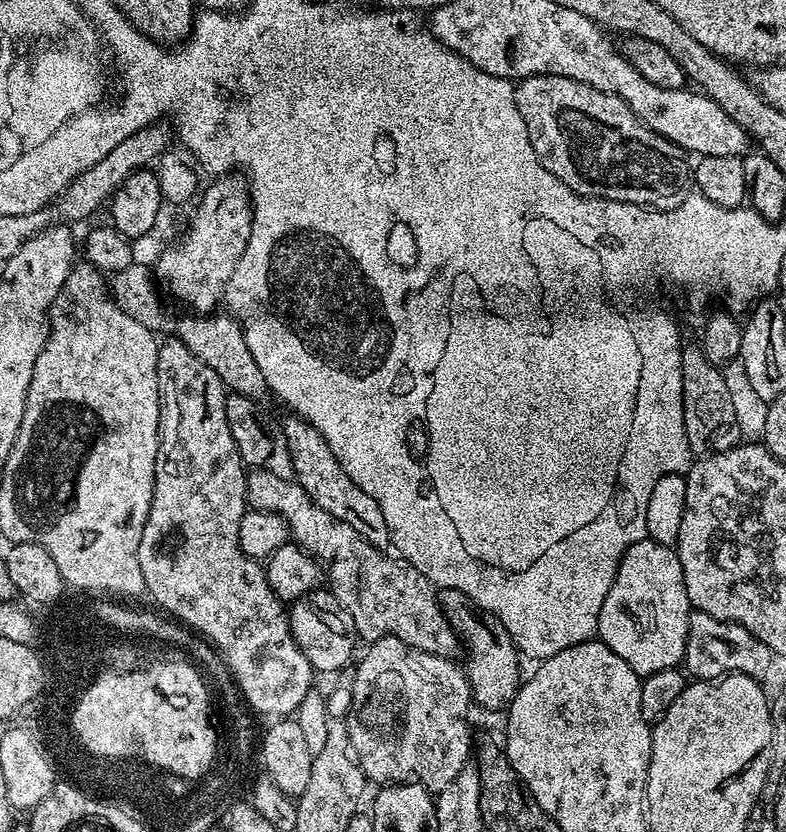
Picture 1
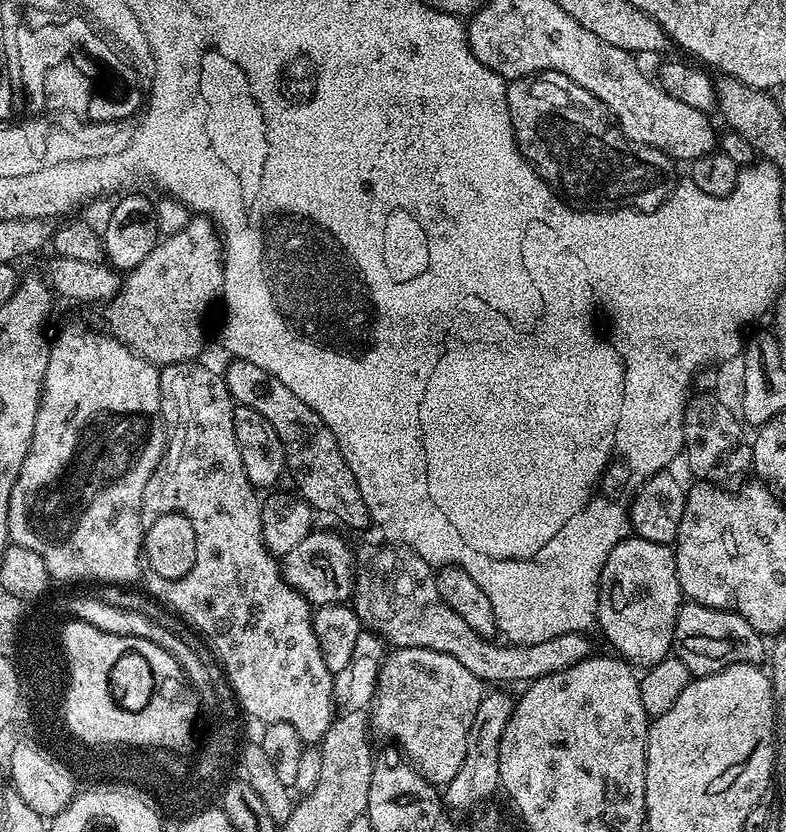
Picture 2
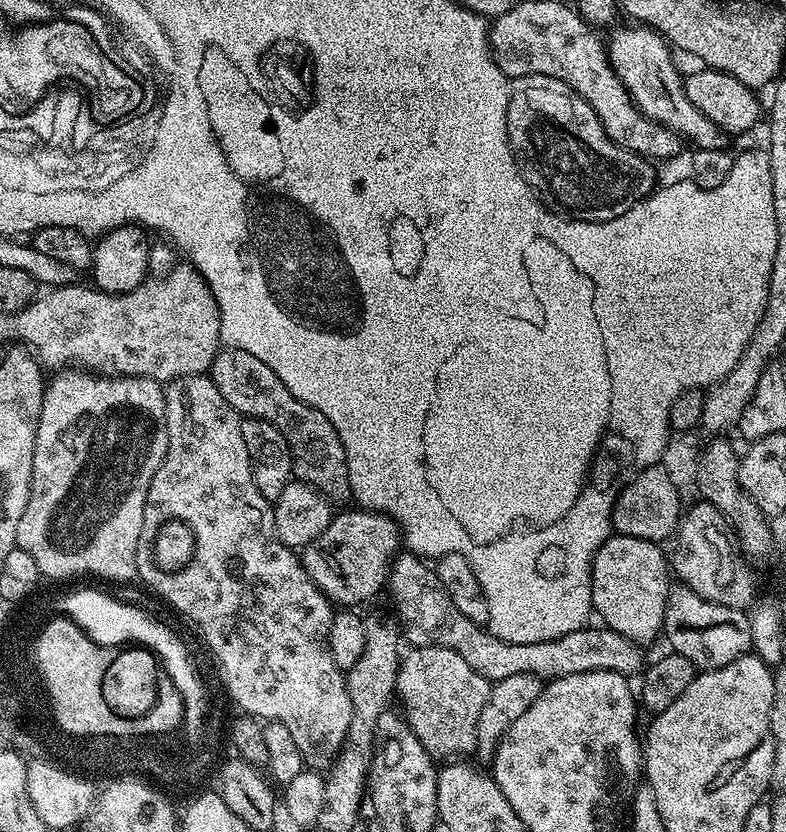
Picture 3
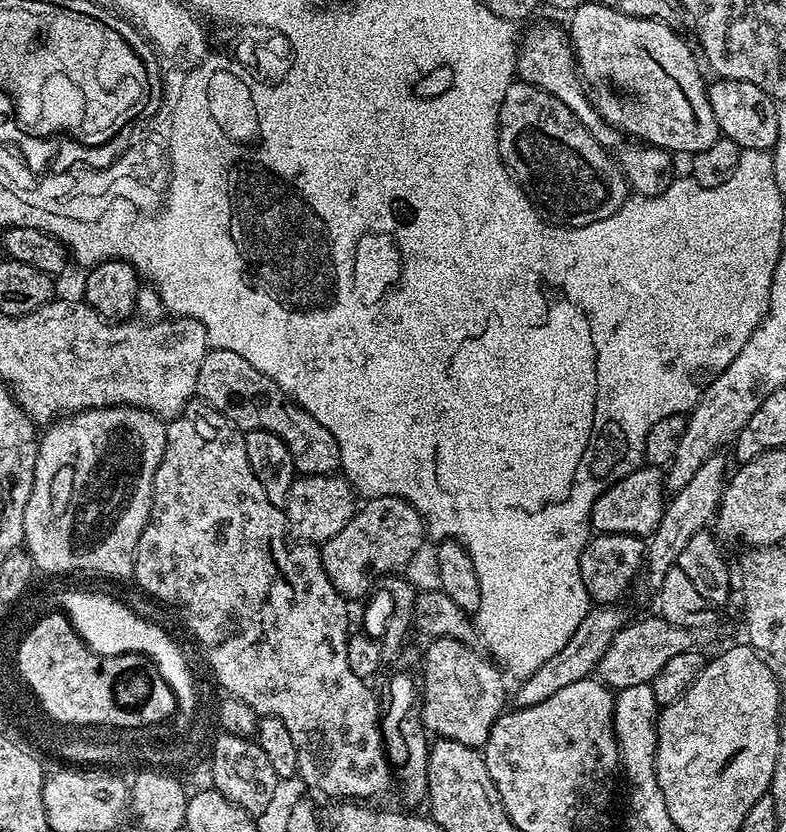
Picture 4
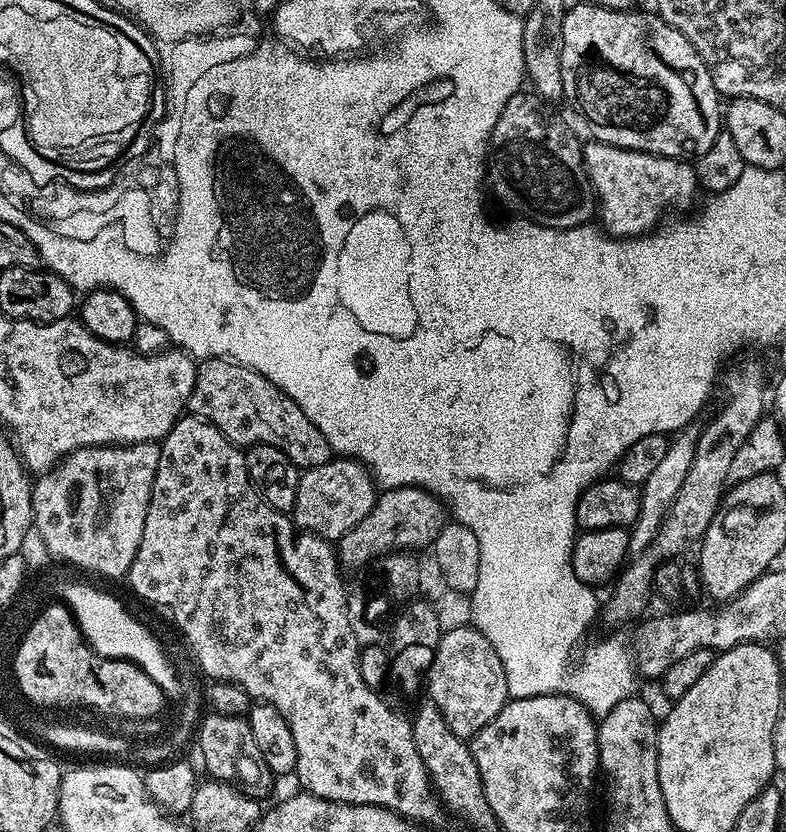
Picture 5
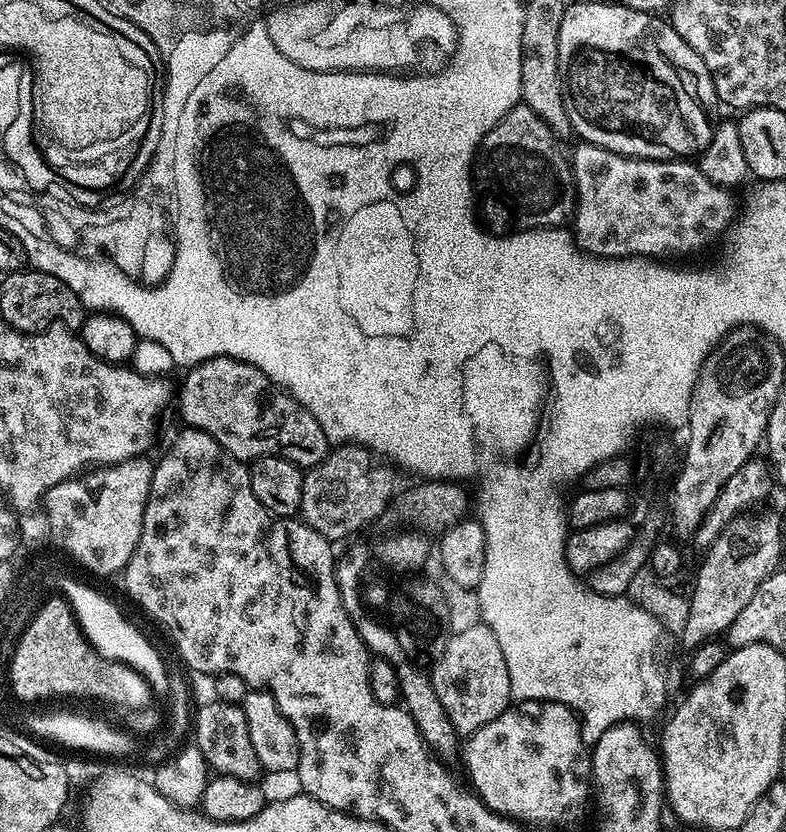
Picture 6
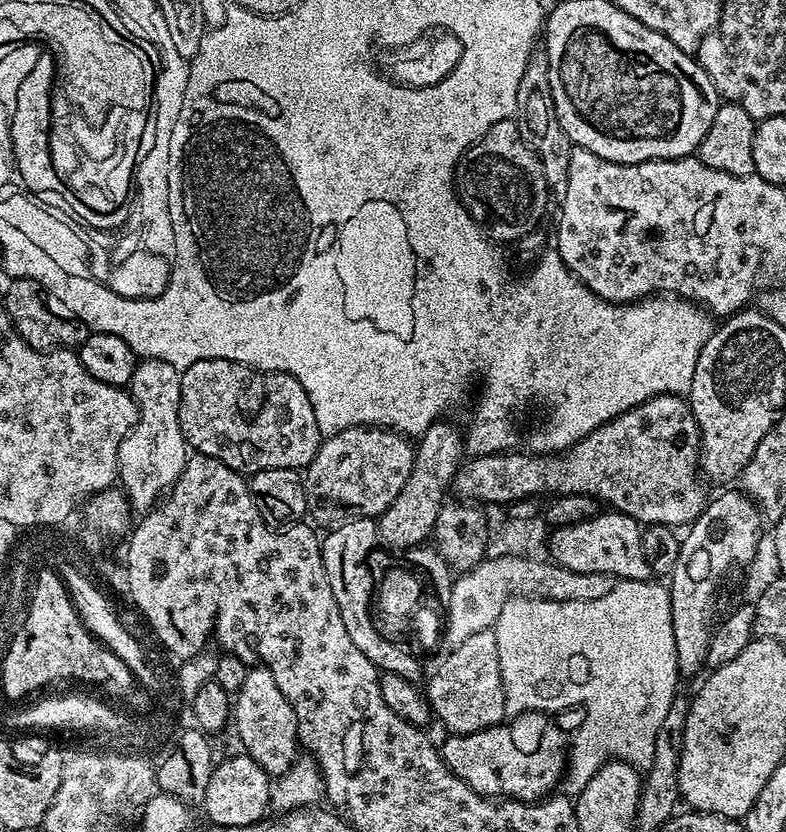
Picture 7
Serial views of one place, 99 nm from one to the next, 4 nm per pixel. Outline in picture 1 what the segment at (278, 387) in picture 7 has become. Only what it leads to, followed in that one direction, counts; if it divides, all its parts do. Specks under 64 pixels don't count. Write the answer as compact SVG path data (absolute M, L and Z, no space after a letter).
M288 414L284 420L284 444L288 447L289 458L292 459L291 475L295 483L300 484L306 494L310 494L312 501L322 506L326 514L334 514L338 522L346 522L352 529L358 530L358 534L362 534L366 542L376 548L387 549L390 541L386 518L382 518L382 506L378 506L378 502L374 502L374 498L370 498L370 494L366 494L362 486L354 483L346 470L342 470L342 462L334 458L330 446L326 446L326 438L322 438L318 429L310 426L310 422L302 417Z

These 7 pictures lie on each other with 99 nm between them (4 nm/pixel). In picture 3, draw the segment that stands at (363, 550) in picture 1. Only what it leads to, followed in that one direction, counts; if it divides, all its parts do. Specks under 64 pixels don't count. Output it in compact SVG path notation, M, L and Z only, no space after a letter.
M400 554L386 573L386 593L396 607L395 619L409 645L454 650L489 682L511 678L514 674L534 674L547 682L557 676L590 670L610 670L631 677L632 672L639 673L645 667L645 649L641 645L603 626L573 628L570 634L546 642L506 642L487 627L470 622L470 618L450 602L450 594L446 594L442 582L438 582L435 567L428 565L427 568L424 564L427 563L419 556Z

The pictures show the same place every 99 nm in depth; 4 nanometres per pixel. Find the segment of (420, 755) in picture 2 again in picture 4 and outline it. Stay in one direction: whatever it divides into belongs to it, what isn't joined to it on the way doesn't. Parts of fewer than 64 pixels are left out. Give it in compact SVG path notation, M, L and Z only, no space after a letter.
M442 636L429 644L432 645L424 652L424 676L422 672L425 729L433 737L479 749L492 729L492 723L505 707L505 677L491 659L483 660L474 649L468 648L472 646L465 641Z

